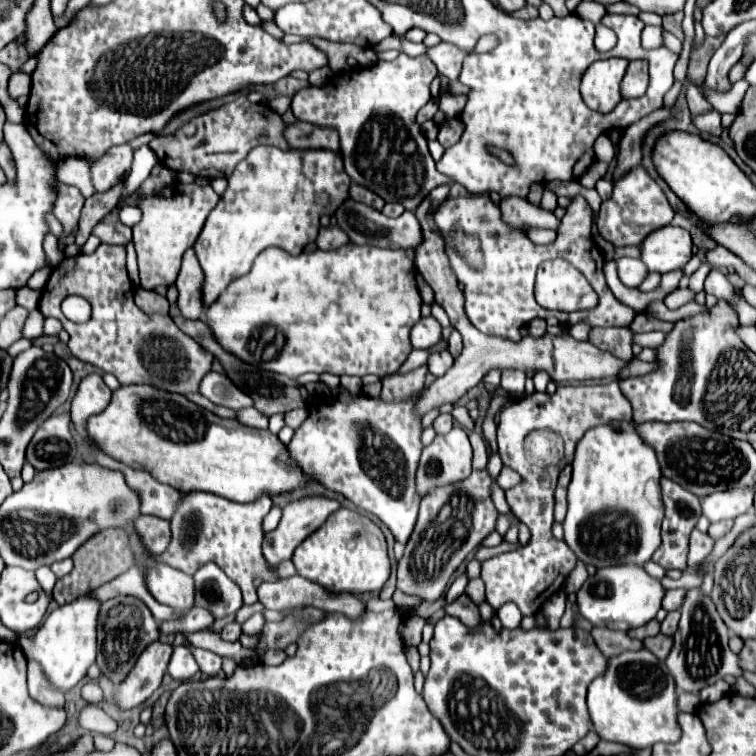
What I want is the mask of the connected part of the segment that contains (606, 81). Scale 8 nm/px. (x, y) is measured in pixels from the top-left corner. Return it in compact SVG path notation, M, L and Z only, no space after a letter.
M612 57L596 61L582 77L580 93L584 103L598 113L610 113L620 103L620 81L626 73L628 59Z

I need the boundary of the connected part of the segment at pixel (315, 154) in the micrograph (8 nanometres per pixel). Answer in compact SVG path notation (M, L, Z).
M272 145L254 147L228 177L228 187L220 195L220 203L208 215L200 237L194 243L196 257L204 269L204 305L218 299L218 295L240 275L248 273L254 259L266 247L280 247L290 255L300 255L308 243L314 243L320 229L322 215L334 211L350 197L350 177L342 167L342 155L326 149L280 149Z

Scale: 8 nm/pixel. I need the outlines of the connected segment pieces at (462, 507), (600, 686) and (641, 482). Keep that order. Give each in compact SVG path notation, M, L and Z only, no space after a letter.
M472 471L472 475L444 491L432 491L420 503L416 527L398 561L398 589L406 595L420 597L426 603L440 599L468 553L472 553L484 537L496 531L498 511L490 499L492 479L488 471Z
M648 649L640 651L624 651L624 655L610 657L608 669L604 675L596 677L588 687L588 709L594 723L594 731L604 741L620 743L632 749L644 749L652 747L654 743L676 743L682 735L682 729L678 725L678 695L676 695L676 683L670 675L668 667L658 661L656 655L652 655Z
M614 421L586 431L572 461L572 481L568 485L568 513L564 519L564 541L586 565L644 565L660 545L660 523L664 517L660 495L660 465L652 447L644 445L632 421Z

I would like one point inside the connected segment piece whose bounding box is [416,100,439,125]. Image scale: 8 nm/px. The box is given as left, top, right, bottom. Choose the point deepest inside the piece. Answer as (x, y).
(427, 112)

